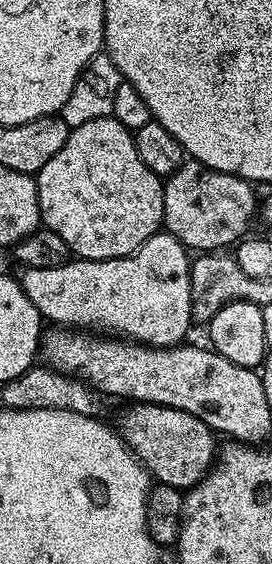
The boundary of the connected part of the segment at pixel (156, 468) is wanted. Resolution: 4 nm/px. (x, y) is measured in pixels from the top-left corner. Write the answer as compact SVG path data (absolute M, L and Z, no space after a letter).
M134 402L123 410L116 431L157 483L179 490L189 490L200 483L216 458L215 433L184 410Z

